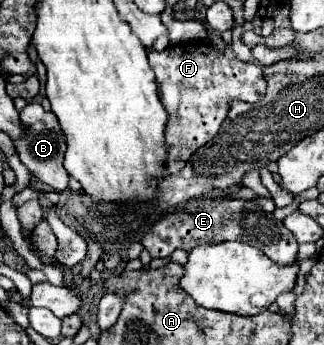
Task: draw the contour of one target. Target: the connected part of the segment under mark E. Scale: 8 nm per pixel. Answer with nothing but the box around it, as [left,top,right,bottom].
[142,189,298,265]

